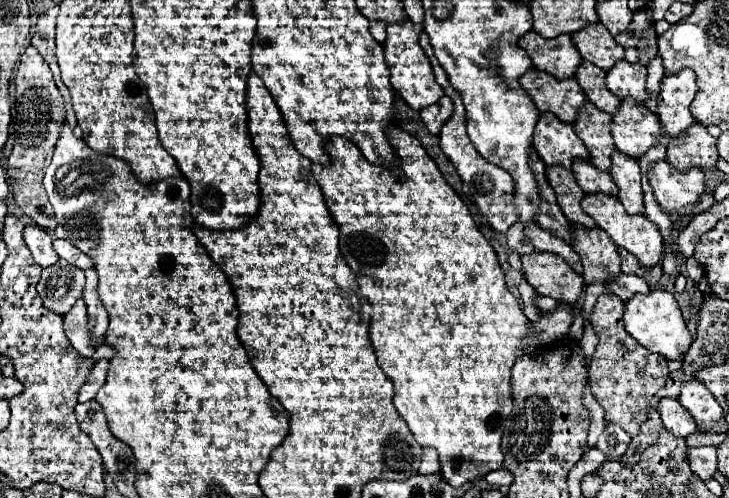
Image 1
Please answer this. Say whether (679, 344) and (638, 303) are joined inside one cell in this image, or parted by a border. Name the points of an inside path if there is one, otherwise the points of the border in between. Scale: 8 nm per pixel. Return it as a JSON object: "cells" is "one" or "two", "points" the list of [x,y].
{"cells":"one","points":[[681,342]]}

